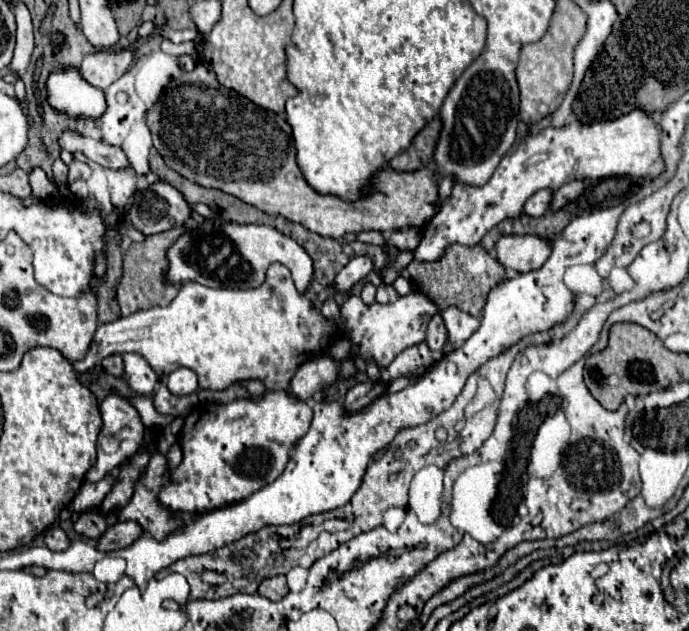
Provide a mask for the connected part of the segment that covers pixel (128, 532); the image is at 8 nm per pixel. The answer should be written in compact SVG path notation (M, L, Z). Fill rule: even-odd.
M118 521L116 525L108 527L104 535L98 539L98 551L118 551L132 545L142 535L142 527L136 521Z

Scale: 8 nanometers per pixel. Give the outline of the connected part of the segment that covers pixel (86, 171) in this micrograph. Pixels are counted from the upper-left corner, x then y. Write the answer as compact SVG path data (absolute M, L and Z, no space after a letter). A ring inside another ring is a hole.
M72 161L68 165L68 185L72 185L76 179L88 179L92 175L92 169L86 165L86 163L80 163L80 161Z

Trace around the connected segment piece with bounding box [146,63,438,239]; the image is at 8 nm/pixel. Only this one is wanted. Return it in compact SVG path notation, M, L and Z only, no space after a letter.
M198 63L196 69L190 73L184 71L174 87L172 87L172 81L164 87L160 99L146 113L146 125L152 133L154 147L162 155L164 163L176 173L184 175L186 179L202 187L214 187L224 193L230 193L242 199L244 203L250 203L262 209L264 213L282 215L322 237L340 239L346 233L360 233L360 231L372 231L372 229L396 231L404 227L422 227L438 211L438 205L436 205L438 179L436 179L436 173L426 167L416 169L416 171L392 171L392 169L376 171L372 185L370 185L370 193L360 197L358 201L346 203L344 199L336 195L320 195L306 183L296 163L296 147L292 139L292 129L288 121L284 119L284 115L266 111L254 105L250 99L238 95L236 91L220 85L214 71L204 67L202 63Z

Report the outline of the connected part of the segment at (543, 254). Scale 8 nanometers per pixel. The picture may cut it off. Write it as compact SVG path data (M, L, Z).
M502 235L494 245L496 259L518 273L542 267L550 251L548 241L536 235Z

